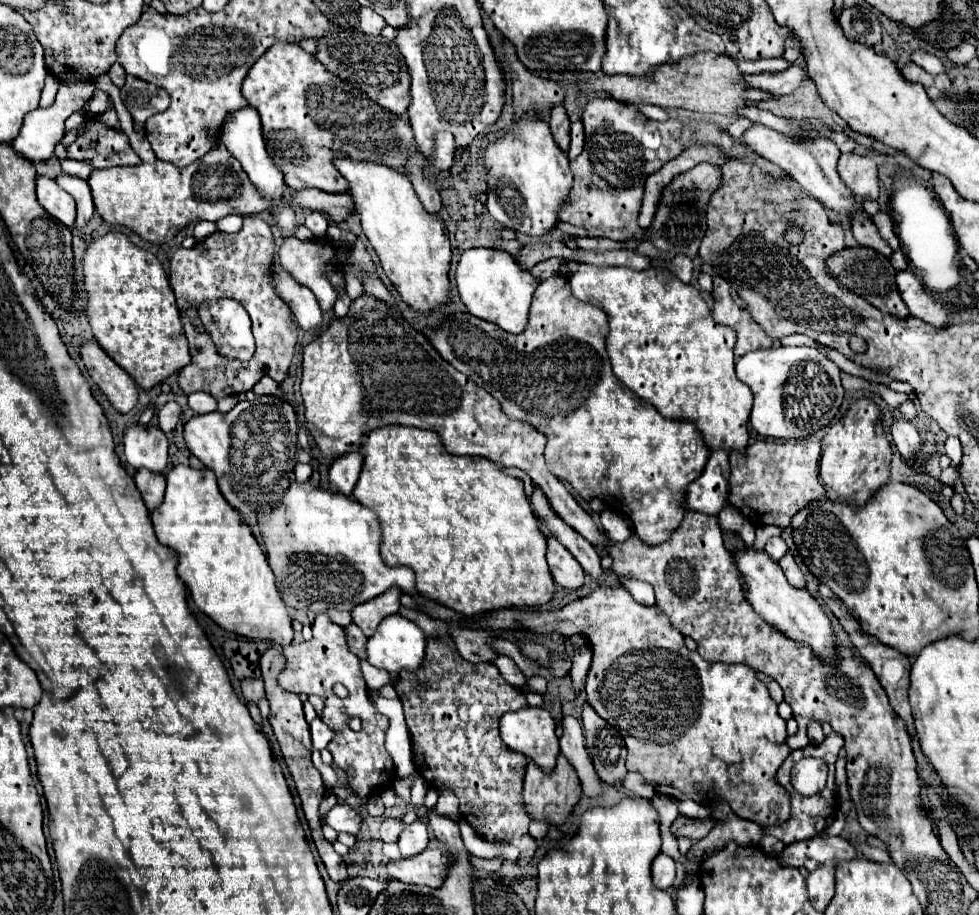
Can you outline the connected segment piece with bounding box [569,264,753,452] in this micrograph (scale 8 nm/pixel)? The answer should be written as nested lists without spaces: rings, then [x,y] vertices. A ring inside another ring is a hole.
[[[579,264],[577,272],[573,272],[569,276],[569,286],[575,298],[583,300],[583,302],[593,302],[599,304],[603,308],[603,312],[607,314],[609,320],[609,334],[607,334],[607,352],[613,364],[613,372],[615,376],[629,388],[633,390],[639,398],[647,400],[649,404],[653,404],[663,416],[667,418],[683,418],[683,420],[695,420],[703,438],[707,440],[707,444],[711,446],[725,446],[727,450],[731,448],[739,448],[741,452],[747,446],[749,434],[747,434],[747,420],[749,420],[749,412],[751,412],[751,404],[753,404],[753,394],[749,390],[747,384],[743,384],[737,376],[735,376],[735,360],[733,360],[733,346],[735,346],[735,330],[731,326],[723,326],[717,324],[711,316],[709,306],[705,304],[705,300],[701,298],[699,290],[693,288],[691,284],[683,284],[673,272],[663,270],[663,268],[649,268],[643,272],[635,272],[631,268],[623,268],[623,266],[589,266],[589,264]]]

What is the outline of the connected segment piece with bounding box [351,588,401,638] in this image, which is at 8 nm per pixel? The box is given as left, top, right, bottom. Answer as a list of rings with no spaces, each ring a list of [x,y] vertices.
[[[389,588],[387,592],[383,592],[381,596],[365,602],[365,604],[359,604],[351,610],[351,616],[353,616],[353,622],[363,630],[363,634],[369,638],[371,634],[375,634],[375,630],[379,628],[379,624],[383,622],[383,618],[391,616],[391,614],[397,614],[399,608],[401,608],[401,602],[399,602],[399,596],[401,596],[401,590],[399,588]]]

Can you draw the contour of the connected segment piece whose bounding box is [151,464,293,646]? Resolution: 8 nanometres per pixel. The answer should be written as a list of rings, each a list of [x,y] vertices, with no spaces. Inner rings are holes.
[[[175,466],[167,474],[165,500],[151,514],[151,520],[157,540],[177,552],[177,574],[191,590],[191,598],[201,612],[233,634],[269,640],[277,646],[291,644],[291,614],[279,594],[267,556],[239,512],[221,496],[215,472]]]

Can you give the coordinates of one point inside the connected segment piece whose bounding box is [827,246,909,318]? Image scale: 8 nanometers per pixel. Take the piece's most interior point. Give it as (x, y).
(866, 272)

